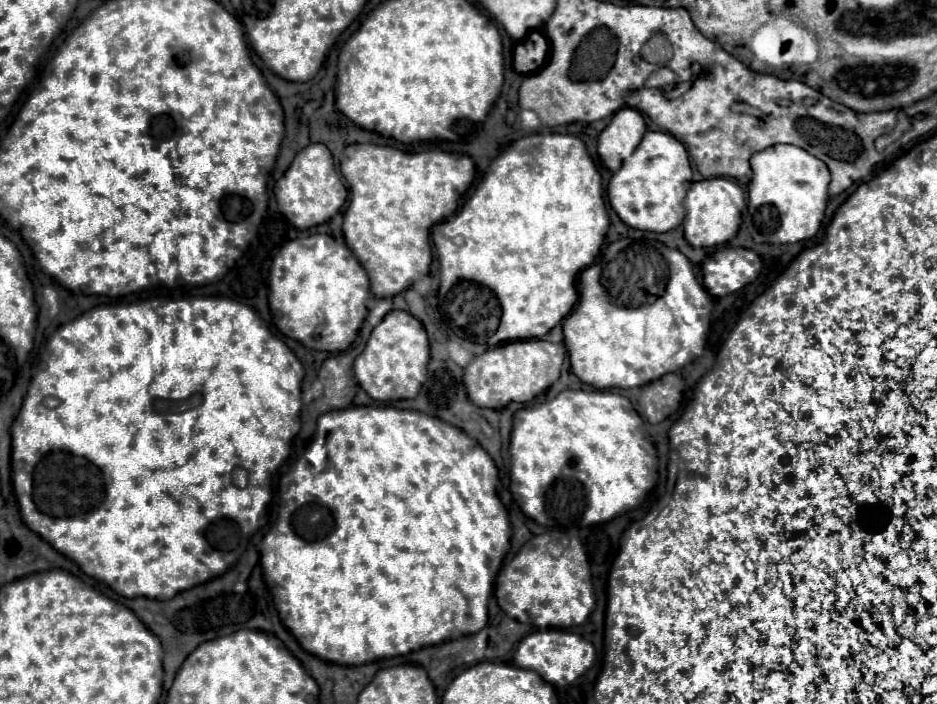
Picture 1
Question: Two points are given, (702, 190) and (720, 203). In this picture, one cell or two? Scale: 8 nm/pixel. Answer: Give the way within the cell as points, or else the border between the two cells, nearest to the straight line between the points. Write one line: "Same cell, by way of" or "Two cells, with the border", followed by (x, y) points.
Same cell, by way of (714, 211)

